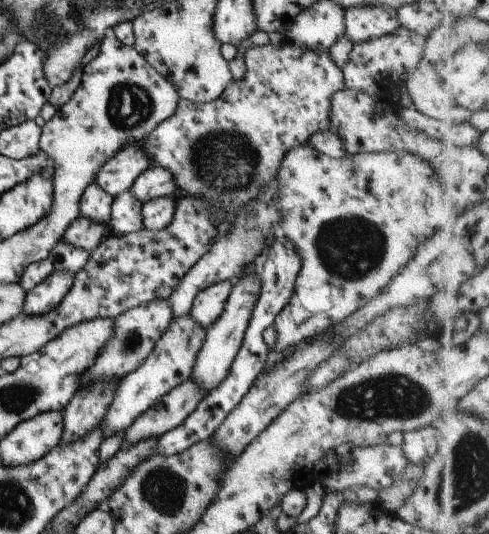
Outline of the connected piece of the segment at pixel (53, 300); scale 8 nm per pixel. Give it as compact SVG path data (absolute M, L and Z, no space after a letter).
M53 271L46 280L25 294L23 312L39 316L56 309L73 286L74 278L65 271Z

